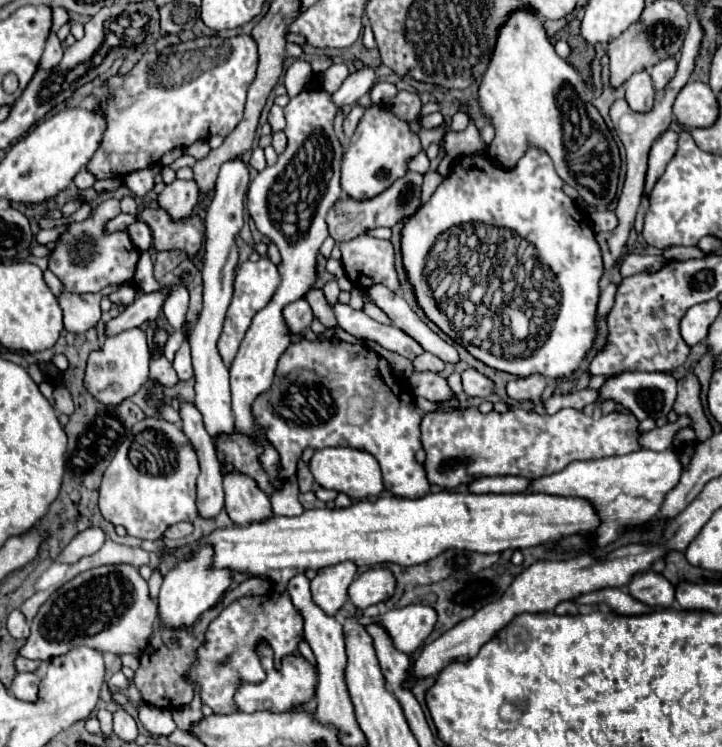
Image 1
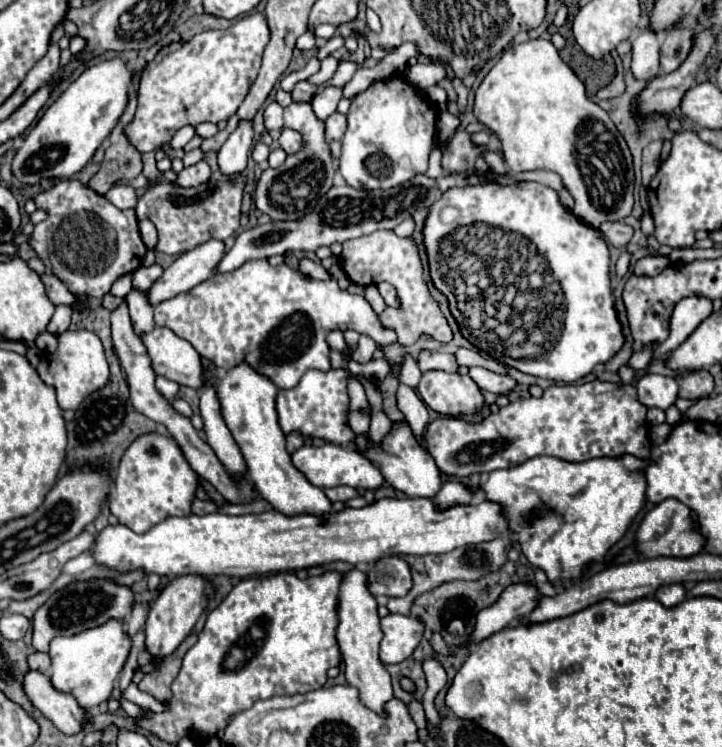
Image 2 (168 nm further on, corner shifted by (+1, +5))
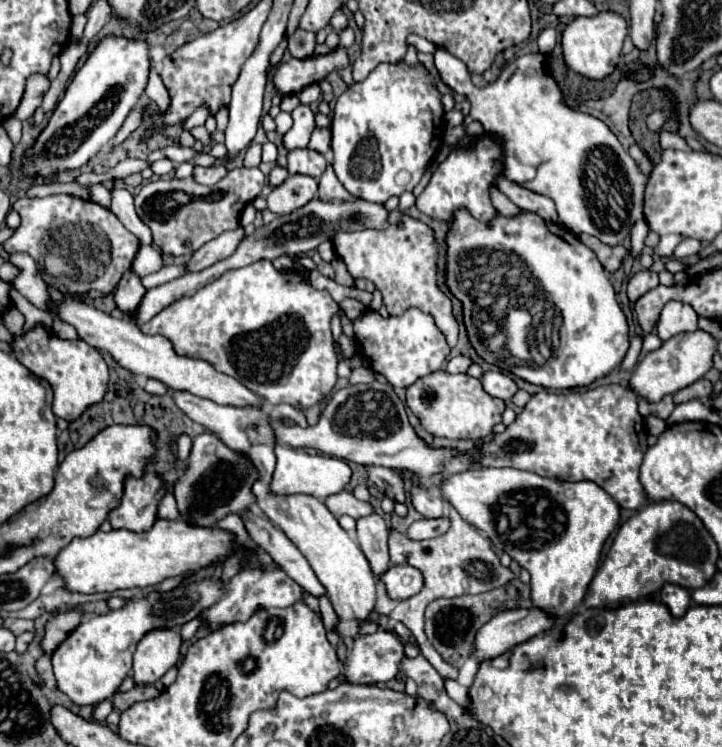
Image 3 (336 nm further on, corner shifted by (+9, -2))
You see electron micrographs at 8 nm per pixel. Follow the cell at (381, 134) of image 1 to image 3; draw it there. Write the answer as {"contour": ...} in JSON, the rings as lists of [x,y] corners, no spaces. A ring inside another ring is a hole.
{"contour":[[[378,64],[362,82],[354,82],[332,108],[334,172],[356,198],[384,204],[390,196],[414,190],[442,144],[444,106],[434,76],[424,64]]]}

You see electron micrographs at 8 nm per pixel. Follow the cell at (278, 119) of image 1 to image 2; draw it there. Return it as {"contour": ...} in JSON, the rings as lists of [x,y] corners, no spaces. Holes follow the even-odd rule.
{"contour":[[[272,101],[272,103],[264,109],[264,125],[266,125],[268,131],[272,131],[272,129],[282,129],[282,127],[284,127],[282,111],[284,111],[284,109],[282,109],[276,101]]]}

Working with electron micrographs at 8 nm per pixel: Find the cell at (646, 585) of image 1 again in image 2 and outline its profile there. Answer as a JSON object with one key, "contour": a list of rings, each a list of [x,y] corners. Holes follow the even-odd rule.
{"contour":[[[674,583],[674,585],[666,585],[666,587],[660,587],[654,597],[664,605],[664,607],[674,607],[678,603],[682,603],[686,599],[686,589],[680,585],[680,583]]]}

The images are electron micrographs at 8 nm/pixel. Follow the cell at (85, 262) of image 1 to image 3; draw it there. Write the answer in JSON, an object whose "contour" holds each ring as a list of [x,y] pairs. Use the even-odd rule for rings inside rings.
{"contour":[[[68,194],[46,198],[18,198],[12,206],[20,214],[20,226],[2,244],[8,254],[26,252],[38,266],[44,282],[62,294],[82,296],[90,290],[114,292],[122,274],[132,266],[140,240],[104,206]]]}

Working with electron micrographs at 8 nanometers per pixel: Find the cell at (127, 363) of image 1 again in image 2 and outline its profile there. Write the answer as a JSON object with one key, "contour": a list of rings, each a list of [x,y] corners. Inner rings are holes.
{"contour":[[[130,291],[124,299],[128,301],[130,319],[132,319],[136,335],[146,333],[146,329],[154,329],[154,319],[152,319],[154,309],[146,299],[146,291]]]}

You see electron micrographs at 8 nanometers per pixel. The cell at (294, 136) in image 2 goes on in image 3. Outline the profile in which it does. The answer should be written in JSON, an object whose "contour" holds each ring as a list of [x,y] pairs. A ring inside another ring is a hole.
{"contour":[[[302,148],[302,150],[288,152],[288,172],[290,174],[304,174],[304,176],[320,178],[326,166],[328,166],[326,158],[314,150]]]}

